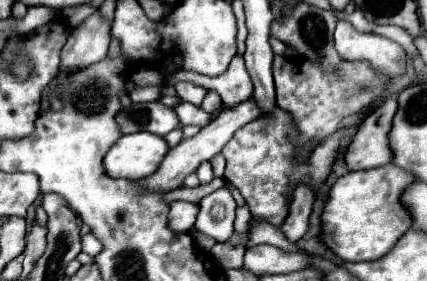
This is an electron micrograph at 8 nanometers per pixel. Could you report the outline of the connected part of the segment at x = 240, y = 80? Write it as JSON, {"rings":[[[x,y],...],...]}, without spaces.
{"rings":[[[236,54],[232,58],[228,70],[218,78],[206,78],[206,76],[200,76],[200,74],[194,74],[194,72],[184,72],[184,70],[178,70],[168,78],[170,84],[176,84],[180,80],[188,80],[192,84],[216,90],[222,98],[224,110],[232,110],[240,102],[250,100],[250,96],[252,96],[252,82],[250,82],[250,76],[246,72],[244,58],[240,54]]]}

